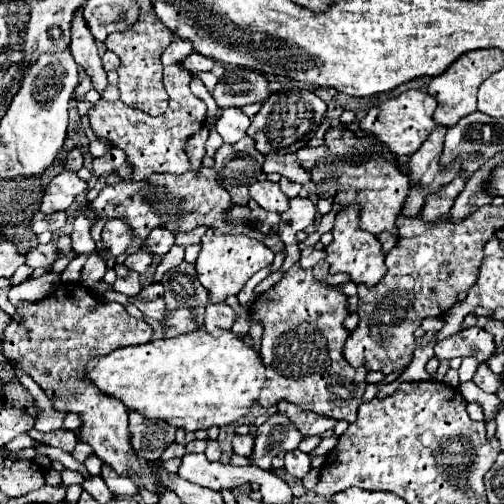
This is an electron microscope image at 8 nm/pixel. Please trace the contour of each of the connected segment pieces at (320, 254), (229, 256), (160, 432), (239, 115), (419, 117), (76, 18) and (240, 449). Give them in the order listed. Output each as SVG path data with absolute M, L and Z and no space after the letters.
M305 248L305 250L301 250L301 260L299 260L299 264L303 266L303 268L313 268L319 260L325 260L325 250L315 250L315 248Z
M207 228L205 236L201 238L199 258L195 262L197 278L209 290L211 302L223 302L227 296L239 294L245 282L263 266L269 266L273 258L275 252L271 248L247 234L217 234L213 228Z
M129 412L129 430L133 448L141 452L147 460L159 462L163 450L175 440L177 428L169 426L163 420L149 420L141 412Z
M225 108L221 112L215 128L221 134L223 142L235 144L237 140L241 140L245 136L249 124L251 124L251 118L241 108Z
M405 90L399 96L385 100L379 106L373 106L365 118L361 118L361 130L375 134L395 156L411 156L413 152L419 150L419 146L425 142L425 138L435 130L433 122L433 112L437 108L437 100L433 100L427 92L423 90Z
M79 6L71 18L71 54L79 66L85 68L85 72L93 78L93 86L103 92L107 86L107 76L101 64L101 58L97 54L97 44L93 40L93 34L83 18L83 6Z
M247 434L247 436L235 436L235 438L233 438L233 450L235 450L235 454L239 454L239 456L249 456L249 454L253 454L253 444L255 444L255 440L253 440L251 434Z

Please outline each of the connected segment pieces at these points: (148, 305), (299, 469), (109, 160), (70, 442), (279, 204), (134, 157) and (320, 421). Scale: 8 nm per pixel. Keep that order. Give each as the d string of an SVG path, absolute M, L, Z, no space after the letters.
M157 298L157 300L151 300L151 302L135 302L137 306L139 306L139 310L145 314L145 316L149 316L149 318L155 318L155 320L165 320L165 316L167 316L167 310L165 310L165 302L163 302L163 298Z
M291 450L285 454L285 470L295 478L305 478L311 470L311 456L301 450Z
M111 148L105 156L101 158L93 158L93 174L97 178L109 174L109 172L117 172L117 168L125 162L125 154L119 148Z
M33 428L33 430L29 430L29 436L31 436L33 440L37 440L37 442L45 442L45 444L49 444L49 446L57 446L57 448L61 448L61 450L65 450L65 452L73 452L73 448L75 448L75 444L77 444L75 432L63 430L63 428L53 430L53 432L47 432L47 434L43 434L43 432L39 432L39 430Z
M257 180L249 186L251 198L265 210L271 212L285 212L289 208L289 198L281 192L277 182L271 180Z
M171 64L165 66L163 74L165 74L163 82L169 94L169 108L165 114L157 118L149 118L145 112L131 108L121 100L117 102L99 100L87 114L95 134L101 138L107 136L113 146L119 146L127 154L127 162L133 168L135 182L147 180L151 174L181 175L190 171L191 165L185 152L185 142L205 124L207 106L189 90L191 72L181 64Z
M279 400L277 402L277 410L283 412L283 414L289 414L289 418L293 420L293 424L301 430L303 436L321 436L323 432L327 430L333 430L337 420L335 418L329 418L329 416L319 416L315 412L309 412L309 410L303 410L301 406L293 404L293 402L287 402L287 400Z

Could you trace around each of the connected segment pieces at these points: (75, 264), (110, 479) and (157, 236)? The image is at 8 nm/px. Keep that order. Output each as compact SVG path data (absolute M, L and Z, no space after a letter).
M80 255L79 257L72 260L68 267L63 273L61 273L61 282L62 283L73 283L79 282L81 271L83 266L86 263L87 255Z
M103 466L101 478L105 480L105 484L109 486L109 490L111 490L115 496L125 498L125 496L135 496L135 494L139 494L137 484L129 482L127 478L121 478L121 476L111 468L111 466Z
M155 228L151 230L151 234L147 236L147 246L149 246L149 252L153 256L157 254L167 254L169 248L175 244L175 234L167 228Z

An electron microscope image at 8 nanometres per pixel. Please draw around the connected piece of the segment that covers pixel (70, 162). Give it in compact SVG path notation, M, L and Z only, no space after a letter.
M73 148L73 150L67 154L65 166L71 168L71 170L79 170L79 168L83 166L83 156L81 156L81 150L79 150L79 148Z

